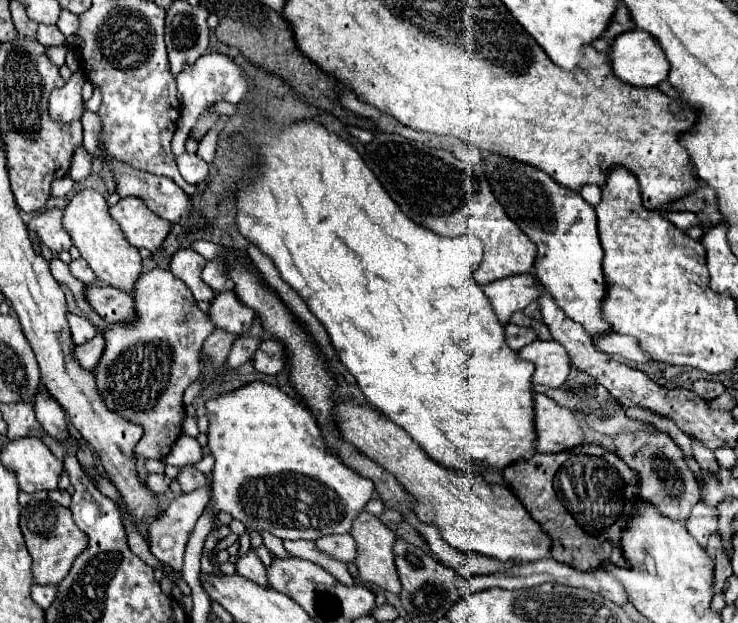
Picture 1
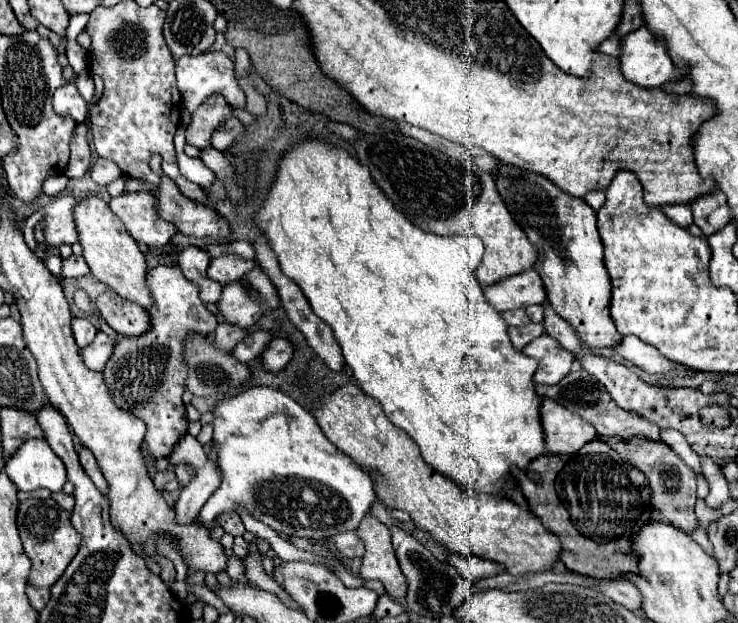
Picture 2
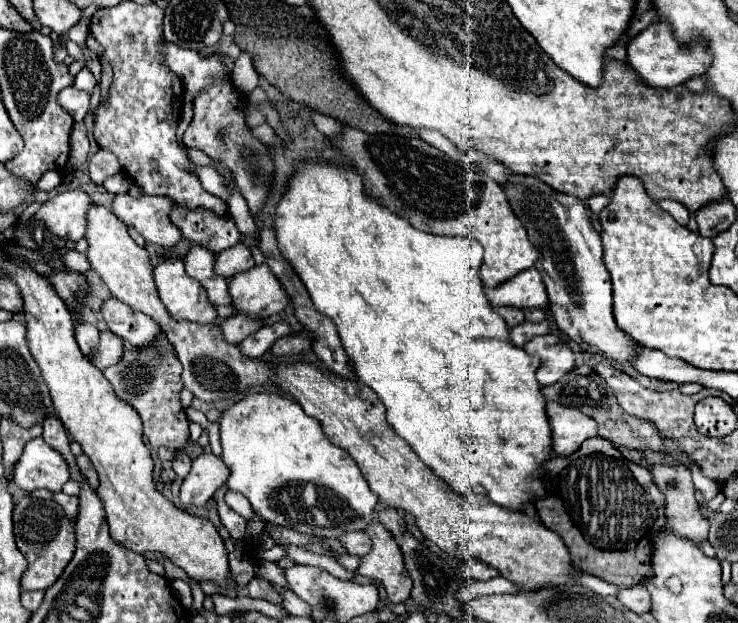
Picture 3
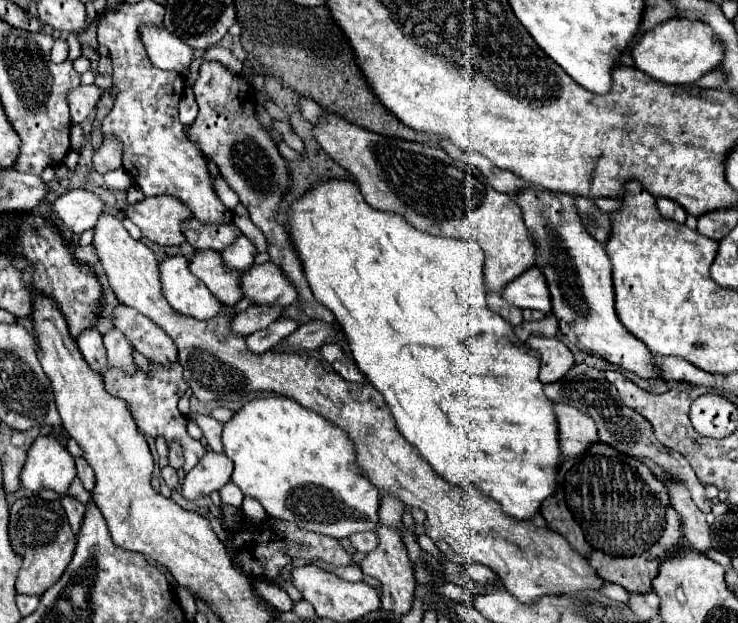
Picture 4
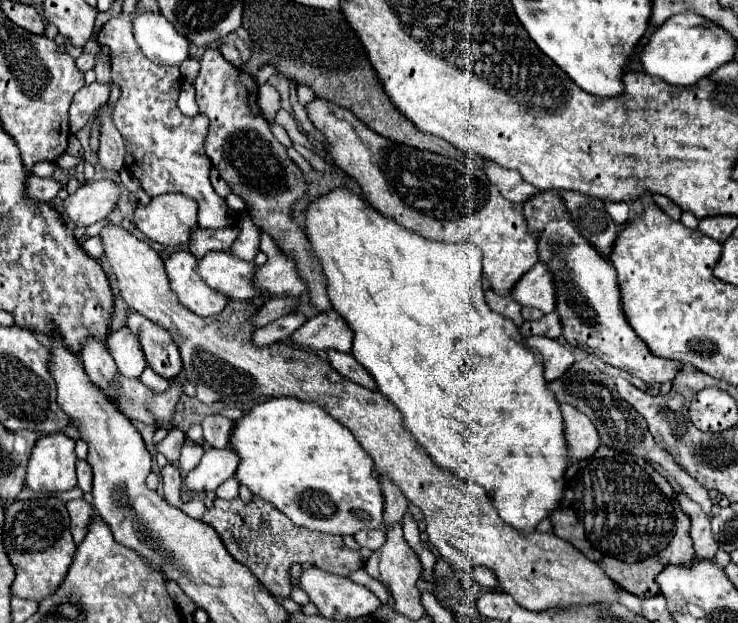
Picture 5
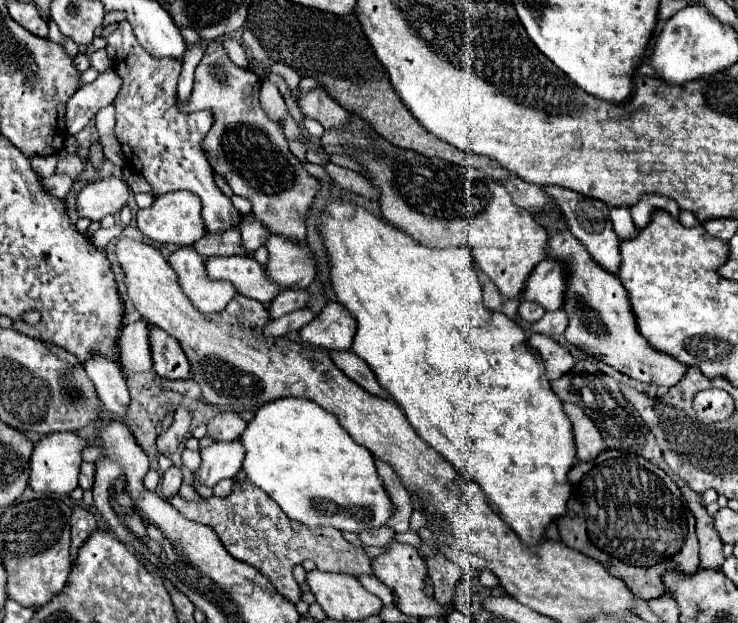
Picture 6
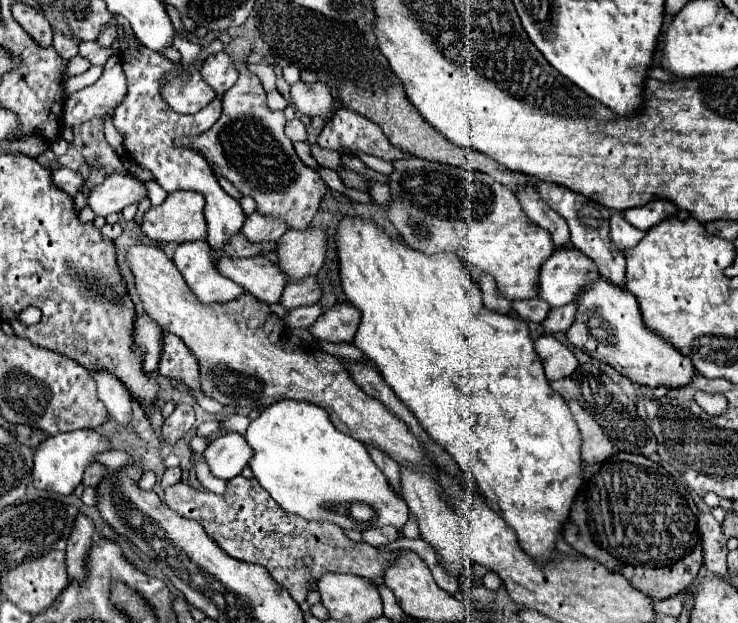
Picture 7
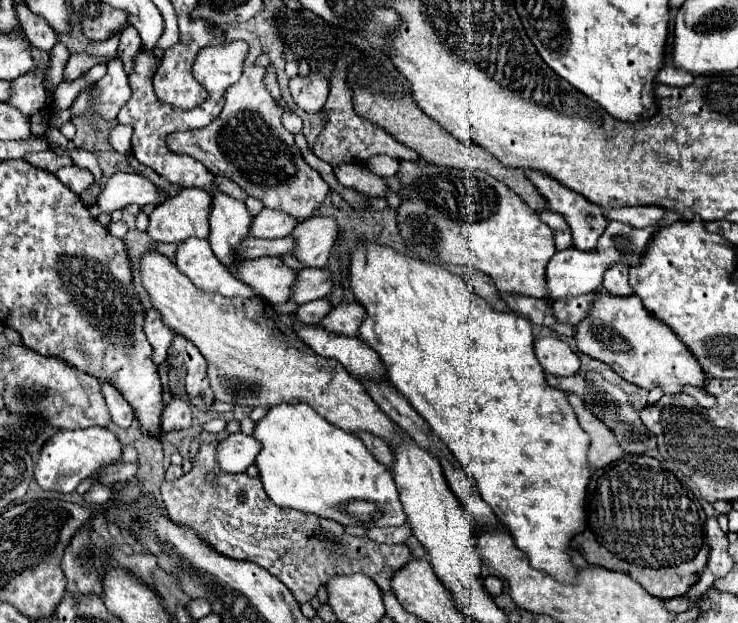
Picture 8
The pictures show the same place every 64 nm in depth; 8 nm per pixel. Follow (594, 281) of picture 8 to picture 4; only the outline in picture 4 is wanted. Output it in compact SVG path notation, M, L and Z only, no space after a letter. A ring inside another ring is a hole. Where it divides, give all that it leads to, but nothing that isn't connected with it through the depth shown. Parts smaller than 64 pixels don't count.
M596 198L596 206L604 208L604 212L612 214L612 212L616 212L616 210L622 208L622 202L618 198ZM532 266L502 290L502 298L518 308L530 308L548 314L552 312L552 302L550 302L548 284L544 288L544 282L546 276L542 274L542 270Z

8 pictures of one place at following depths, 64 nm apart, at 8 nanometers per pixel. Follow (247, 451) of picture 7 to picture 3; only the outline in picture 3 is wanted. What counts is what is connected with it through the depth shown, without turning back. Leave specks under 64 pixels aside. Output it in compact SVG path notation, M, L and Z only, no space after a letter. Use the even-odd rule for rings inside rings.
M212 452L200 454L192 462L188 478L182 482L182 508L202 506L218 488L224 486L228 476L230 470L220 456L214 456Z

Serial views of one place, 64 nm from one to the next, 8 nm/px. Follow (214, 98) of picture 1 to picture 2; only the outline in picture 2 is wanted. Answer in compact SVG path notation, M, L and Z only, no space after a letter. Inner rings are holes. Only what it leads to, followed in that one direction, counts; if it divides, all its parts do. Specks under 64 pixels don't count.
M206 52L200 56L182 56L176 62L176 80L178 80L178 88L180 94L184 98L184 118L182 118L182 127L187 129L190 123L190 116L194 114L194 110L204 102L206 96L212 96L216 92L224 94L224 98L230 102L230 105L245 105L246 95L240 90L236 78L234 78L234 62L224 54L224 52Z

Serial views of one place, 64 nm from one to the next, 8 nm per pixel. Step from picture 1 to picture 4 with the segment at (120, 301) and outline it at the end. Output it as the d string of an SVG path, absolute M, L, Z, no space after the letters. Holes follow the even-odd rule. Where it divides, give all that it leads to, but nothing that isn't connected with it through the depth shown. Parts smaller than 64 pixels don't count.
M120 304L114 310L114 324L120 332L128 336L128 340L132 340L134 348L140 354L144 354L152 364L172 366L178 360L176 346L168 338L168 334L134 308Z

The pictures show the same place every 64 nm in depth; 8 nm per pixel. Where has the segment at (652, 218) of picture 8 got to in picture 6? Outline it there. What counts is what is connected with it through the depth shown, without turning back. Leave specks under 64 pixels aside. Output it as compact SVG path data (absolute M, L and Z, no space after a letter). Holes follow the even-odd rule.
M648 194L636 206L630 208L630 216L632 216L636 228L644 228L648 224L648 220L652 218L654 210L666 210L674 218L678 218L678 214L680 214L680 208L672 198L658 196L658 194Z

